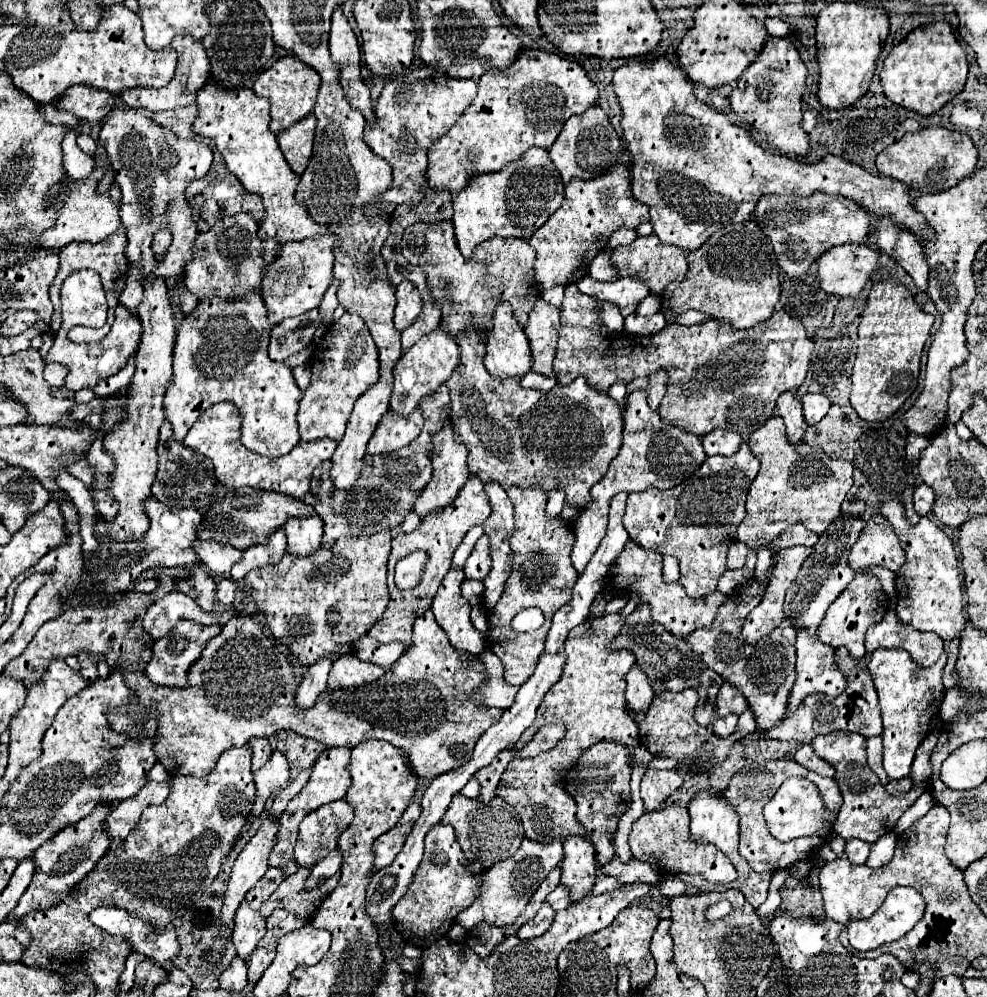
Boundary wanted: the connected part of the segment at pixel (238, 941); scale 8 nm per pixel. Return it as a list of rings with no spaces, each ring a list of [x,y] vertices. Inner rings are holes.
[[[243,900],[239,906],[239,912],[235,916],[235,928],[233,928],[233,946],[237,950],[237,956],[247,960],[247,956],[253,954],[259,940],[265,936],[265,918],[249,908],[249,904]]]

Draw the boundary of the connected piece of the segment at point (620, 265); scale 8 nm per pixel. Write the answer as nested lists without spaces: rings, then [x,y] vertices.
[[[655,234],[645,238],[635,238],[629,246],[619,246],[611,254],[611,264],[619,272],[619,276],[637,276],[647,282],[651,294],[661,296],[669,282],[683,280],[687,274],[687,258],[681,248],[675,248],[673,244],[663,244]]]

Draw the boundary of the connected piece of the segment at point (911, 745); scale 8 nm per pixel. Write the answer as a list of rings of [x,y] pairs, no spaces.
[[[879,648],[877,652],[873,652],[873,658],[869,662],[869,672],[877,688],[881,716],[883,716],[883,734],[881,734],[883,768],[891,780],[909,776],[915,750],[925,740],[925,736],[931,732],[929,718],[939,714],[939,706],[943,702],[945,688],[941,684],[941,674],[943,674],[947,654],[949,652],[945,650],[939,662],[935,662],[931,668],[919,668],[905,650]]]

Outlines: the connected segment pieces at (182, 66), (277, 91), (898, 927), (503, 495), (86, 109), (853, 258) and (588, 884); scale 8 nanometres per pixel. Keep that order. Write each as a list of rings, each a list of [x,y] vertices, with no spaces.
[[[177,36],[173,40],[173,50],[177,50],[179,62],[177,62],[177,72],[175,72],[171,84],[167,84],[159,90],[155,90],[155,88],[131,88],[127,92],[121,92],[119,98],[125,106],[135,108],[135,110],[143,108],[143,110],[149,110],[149,112],[159,112],[159,110],[175,110],[175,108],[181,108],[181,106],[187,106],[187,104],[195,102],[195,96],[197,96],[199,88],[203,88],[205,82],[211,76],[209,58],[205,54],[205,48],[203,48],[201,42],[191,40],[191,36]]]
[[[283,56],[281,60],[277,60],[269,70],[265,70],[253,84],[253,92],[257,96],[265,96],[271,102],[271,122],[269,122],[269,130],[273,134],[279,134],[281,130],[285,130],[287,126],[295,124],[297,120],[309,116],[313,112],[315,106],[315,98],[317,98],[317,90],[319,90],[321,78],[319,74],[299,62],[295,56]]]
[[[897,886],[893,888],[885,902],[881,904],[881,908],[871,916],[871,918],[863,920],[851,920],[847,924],[849,943],[853,948],[860,952],[879,948],[883,944],[895,942],[901,936],[905,936],[921,918],[925,912],[925,902],[921,898],[921,894],[915,888],[905,888],[905,886]]]
[[[485,484],[485,492],[491,500],[491,514],[485,520],[483,528],[485,534],[491,540],[491,572],[483,580],[485,592],[483,592],[483,602],[489,610],[495,608],[499,602],[505,582],[511,574],[511,558],[513,550],[509,546],[511,534],[515,530],[515,520],[513,520],[513,504],[507,496],[507,492],[499,484]]]
[[[79,84],[75,88],[69,88],[61,96],[57,110],[77,114],[79,118],[89,122],[99,122],[113,110],[113,106],[115,98],[111,96],[111,92],[99,92],[95,88],[83,88]]]
[[[849,244],[849,246],[833,246],[829,248],[819,260],[817,260],[817,278],[819,278],[819,286],[827,292],[827,294],[837,294],[837,296],[857,296],[867,280],[869,274],[877,268],[877,260],[879,254],[875,250],[871,250],[865,244]]]
[[[579,836],[563,840],[563,862],[561,862],[561,884],[569,888],[571,904],[583,900],[595,886],[597,878],[597,860],[593,844]]]

